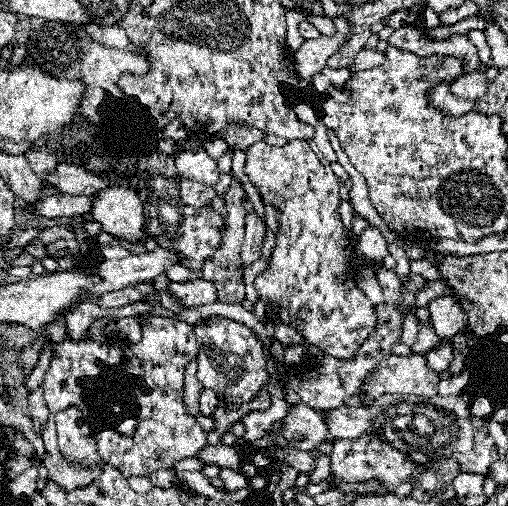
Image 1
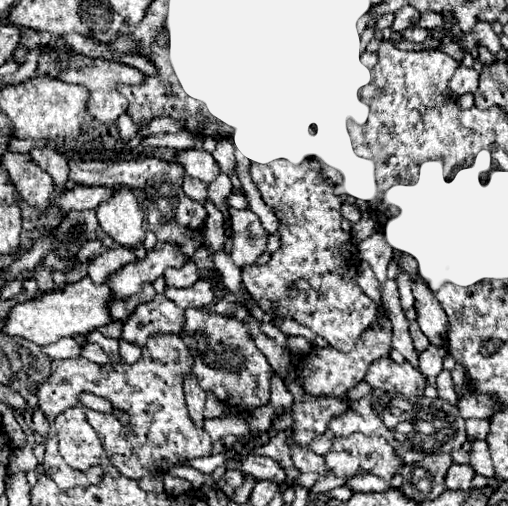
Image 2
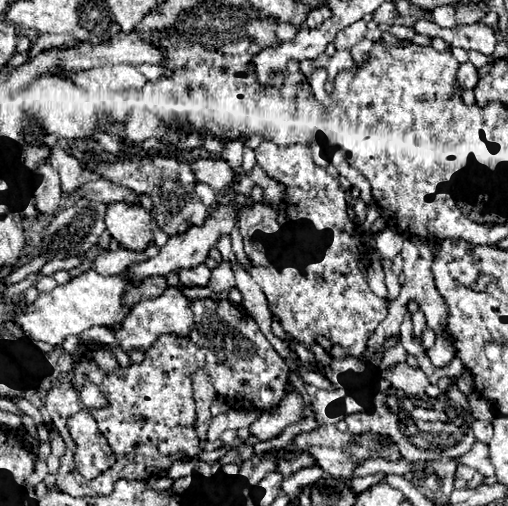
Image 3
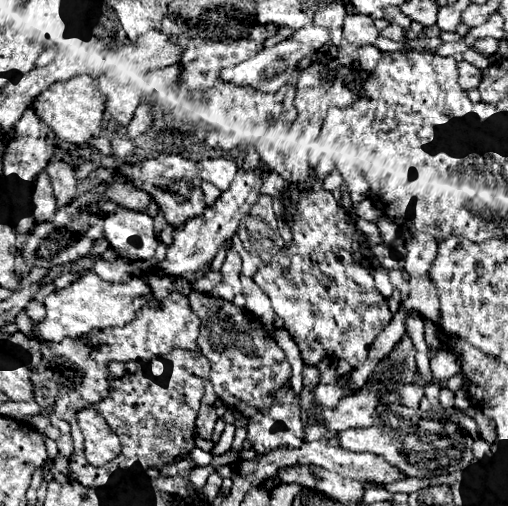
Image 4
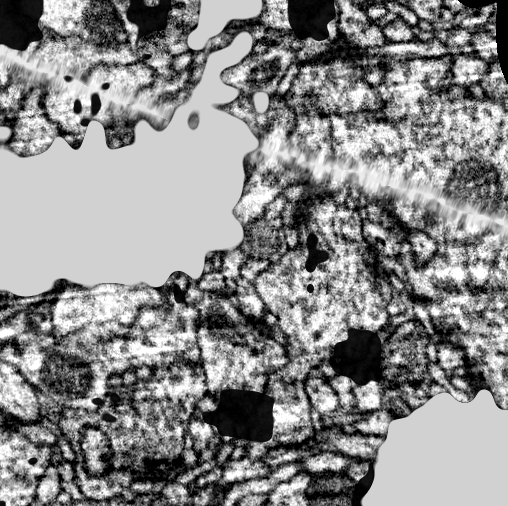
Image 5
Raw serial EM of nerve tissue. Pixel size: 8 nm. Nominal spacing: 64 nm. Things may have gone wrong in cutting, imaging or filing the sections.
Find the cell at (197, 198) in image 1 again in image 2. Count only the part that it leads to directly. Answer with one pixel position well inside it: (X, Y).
(192, 187)

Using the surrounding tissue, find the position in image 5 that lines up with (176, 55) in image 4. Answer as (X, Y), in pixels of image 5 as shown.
(176, 49)

